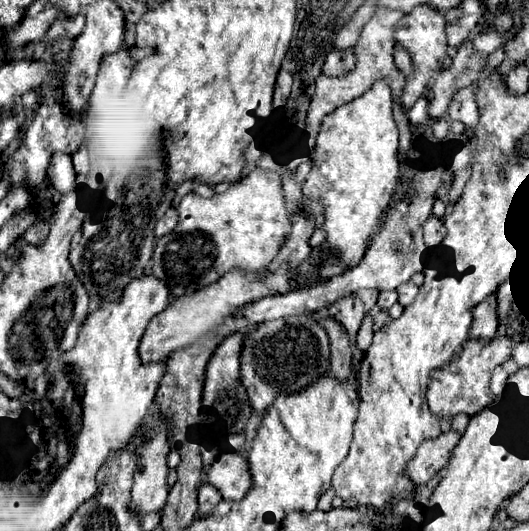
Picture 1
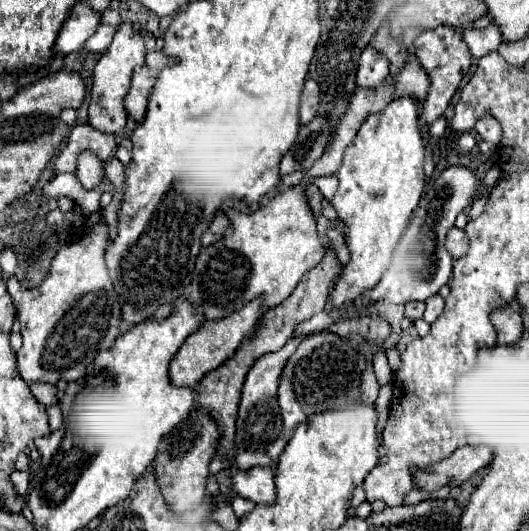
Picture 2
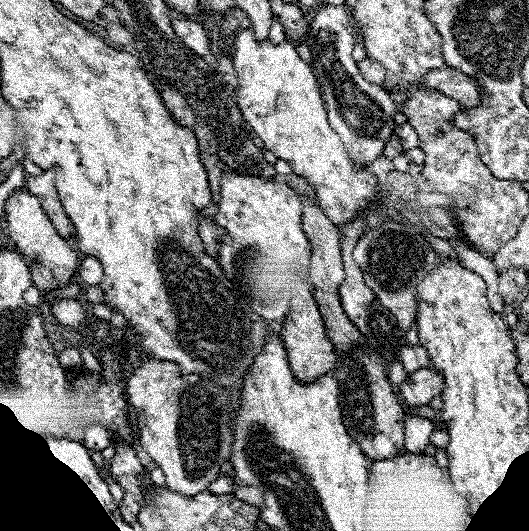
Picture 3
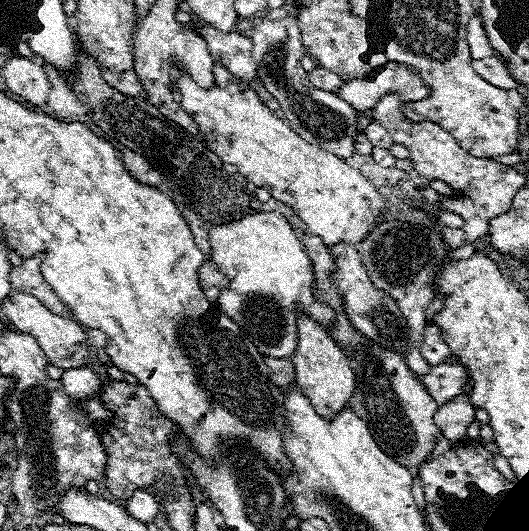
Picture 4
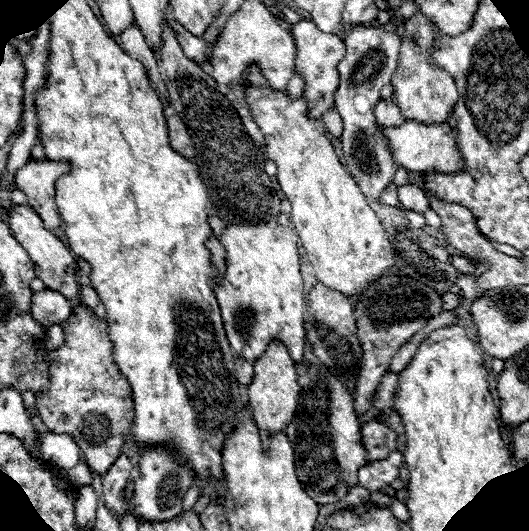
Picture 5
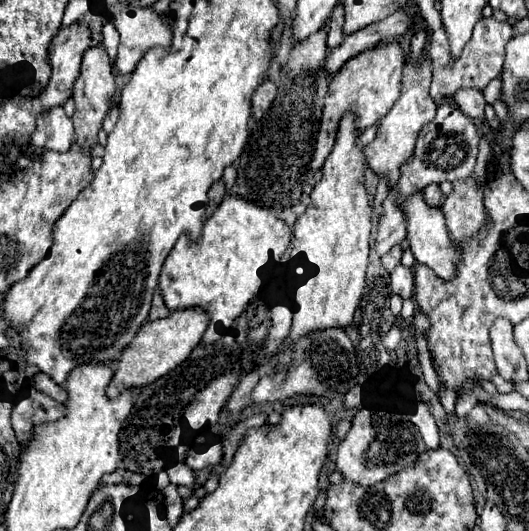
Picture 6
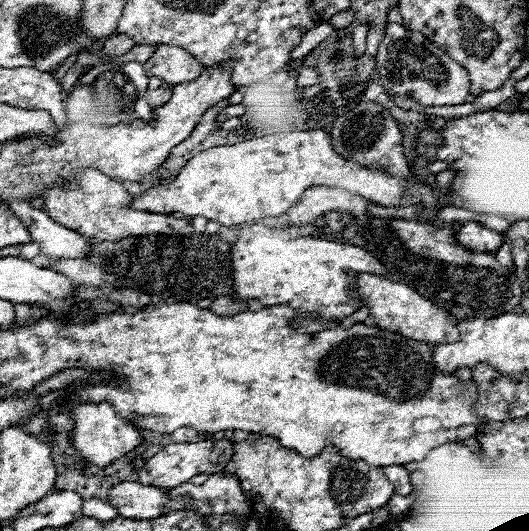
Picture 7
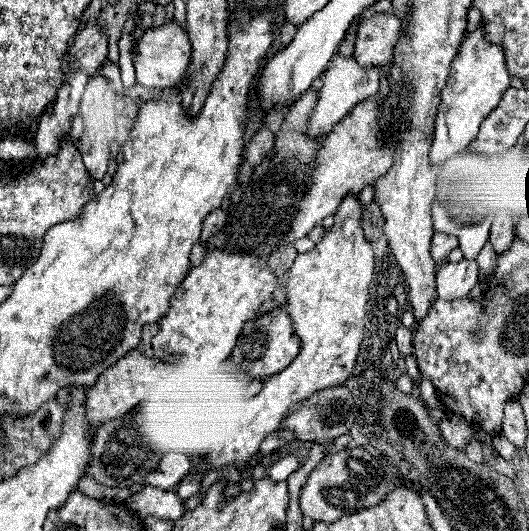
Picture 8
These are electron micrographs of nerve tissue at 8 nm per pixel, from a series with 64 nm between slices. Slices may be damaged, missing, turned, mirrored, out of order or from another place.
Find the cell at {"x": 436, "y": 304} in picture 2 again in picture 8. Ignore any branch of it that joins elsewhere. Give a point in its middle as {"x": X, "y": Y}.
{"x": 404, "y": 336}

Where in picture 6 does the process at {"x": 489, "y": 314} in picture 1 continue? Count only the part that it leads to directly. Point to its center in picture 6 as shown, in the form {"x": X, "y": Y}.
{"x": 427, "y": 232}

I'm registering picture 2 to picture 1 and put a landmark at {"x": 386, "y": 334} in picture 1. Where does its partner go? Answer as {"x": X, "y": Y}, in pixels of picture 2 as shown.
{"x": 415, "y": 345}

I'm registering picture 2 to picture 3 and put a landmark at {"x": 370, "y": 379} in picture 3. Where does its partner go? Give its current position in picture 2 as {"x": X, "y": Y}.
{"x": 210, "y": 434}

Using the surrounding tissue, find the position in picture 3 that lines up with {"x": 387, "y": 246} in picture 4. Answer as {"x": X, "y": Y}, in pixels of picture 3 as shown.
{"x": 390, "y": 248}

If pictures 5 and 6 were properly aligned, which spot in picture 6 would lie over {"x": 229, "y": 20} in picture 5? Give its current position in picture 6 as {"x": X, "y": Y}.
{"x": 379, "y": 36}

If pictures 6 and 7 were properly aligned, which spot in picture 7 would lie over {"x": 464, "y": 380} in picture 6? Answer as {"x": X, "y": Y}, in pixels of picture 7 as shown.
{"x": 324, "y": 1}

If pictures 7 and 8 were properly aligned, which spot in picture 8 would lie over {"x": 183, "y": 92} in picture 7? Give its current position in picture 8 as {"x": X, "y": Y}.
{"x": 434, "y": 271}

